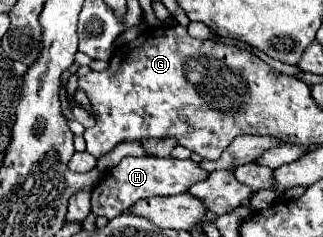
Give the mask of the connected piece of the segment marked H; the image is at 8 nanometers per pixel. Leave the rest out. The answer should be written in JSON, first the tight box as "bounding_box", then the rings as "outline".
{"bounding_box":[91,156,209,220],"outline":[[[125,156],[111,172],[93,188],[91,192],[91,210],[95,216],[107,216],[109,220],[117,214],[125,212],[141,198],[149,196],[171,196],[183,194],[191,184],[201,182],[209,176],[195,160],[179,160],[179,158],[159,158],[159,156]]]}

